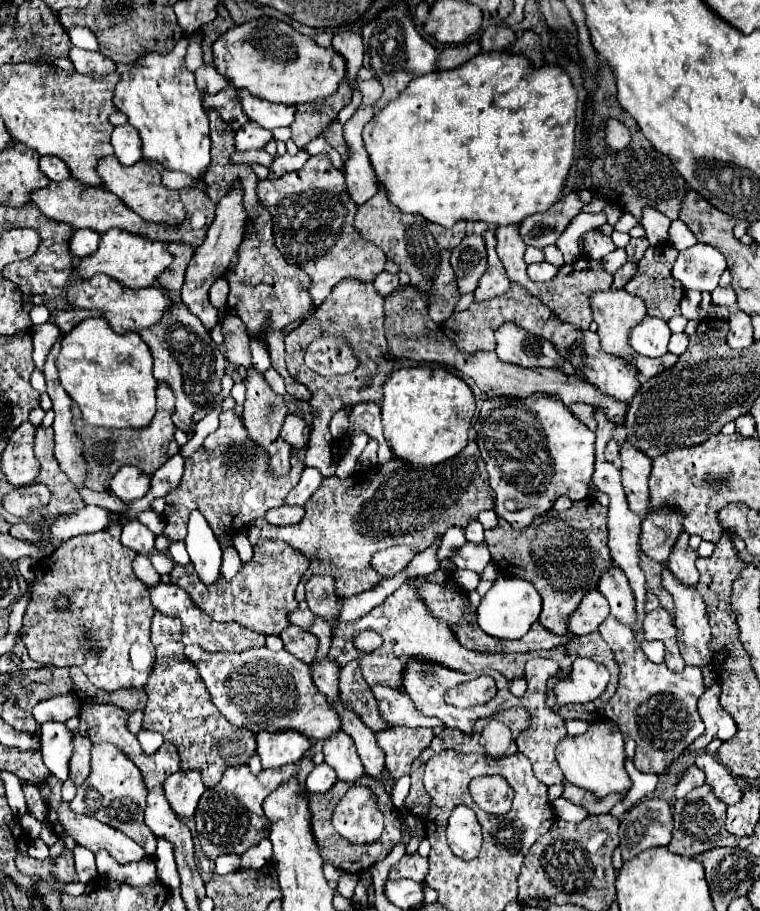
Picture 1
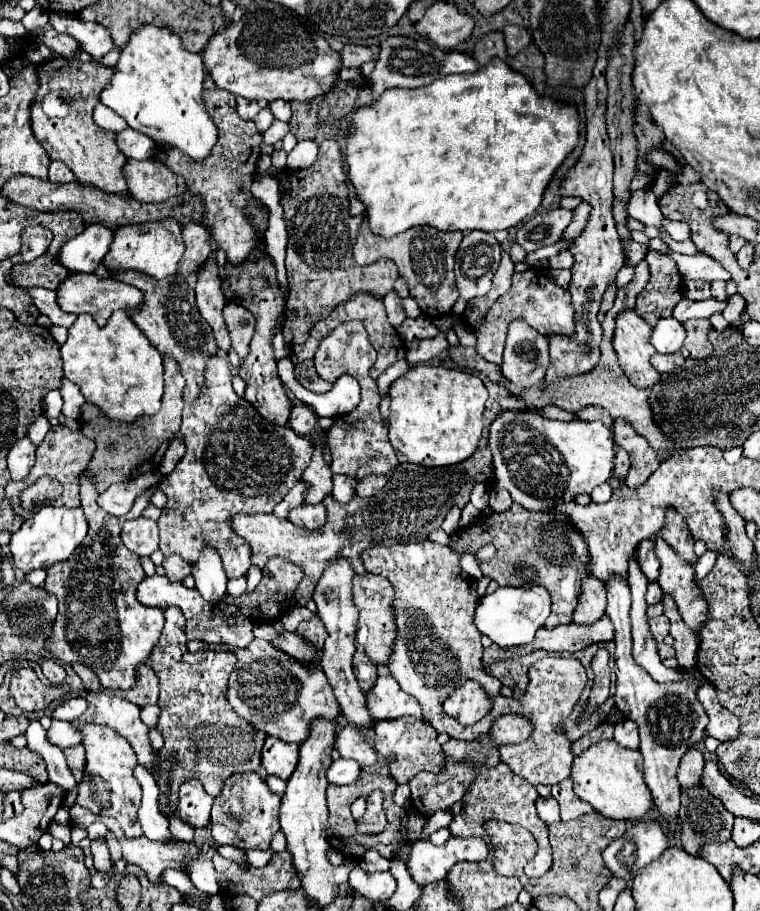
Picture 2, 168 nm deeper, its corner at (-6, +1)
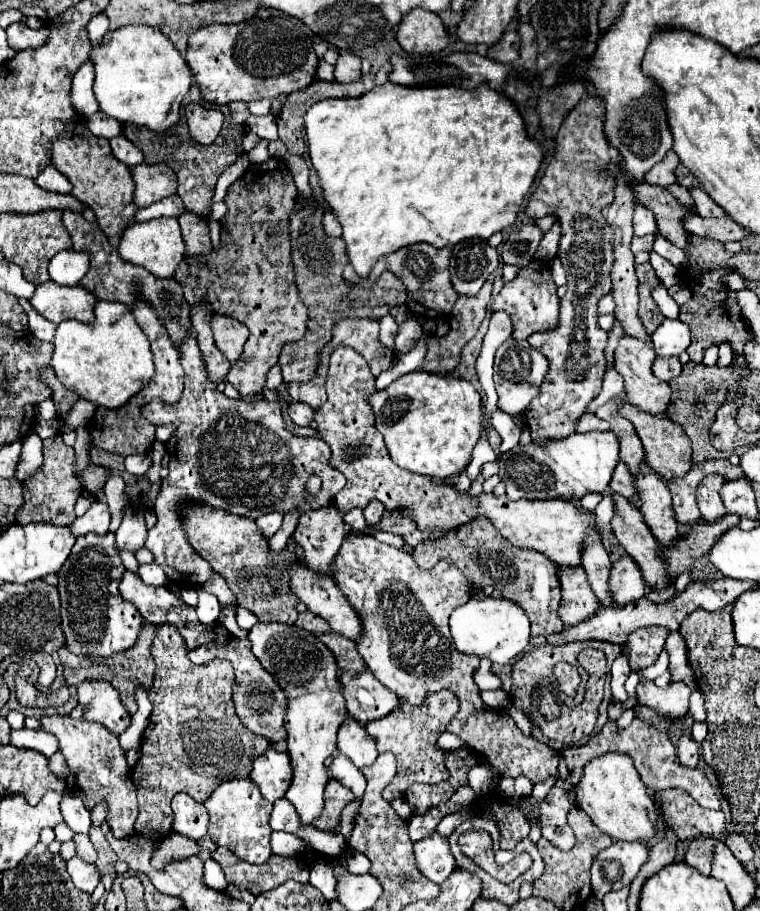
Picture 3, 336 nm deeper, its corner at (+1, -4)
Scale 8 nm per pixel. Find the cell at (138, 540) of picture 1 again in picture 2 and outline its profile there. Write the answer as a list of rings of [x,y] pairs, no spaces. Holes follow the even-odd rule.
[[[138,517],[134,521],[126,521],[122,529],[124,545],[138,553],[140,557],[152,555],[158,549],[158,525],[152,519]]]

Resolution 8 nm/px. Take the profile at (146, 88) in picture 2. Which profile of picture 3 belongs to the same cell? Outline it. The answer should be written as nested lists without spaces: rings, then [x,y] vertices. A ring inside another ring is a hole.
[[[139,24],[107,30],[101,44],[91,50],[91,62],[95,68],[93,92],[103,114],[119,122],[147,126],[153,132],[169,132],[175,128],[181,100],[189,92],[193,74],[185,58],[161,30]]]

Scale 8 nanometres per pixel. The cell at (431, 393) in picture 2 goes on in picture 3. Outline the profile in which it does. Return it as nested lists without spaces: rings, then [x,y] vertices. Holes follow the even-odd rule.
[[[415,370],[391,382],[385,390],[377,390],[375,394],[367,396],[367,400],[377,418],[377,430],[385,436],[391,460],[403,470],[431,476],[435,480],[445,480],[449,476],[461,474],[471,462],[471,452],[483,432],[481,396],[471,382],[455,376],[437,376],[425,370]]]

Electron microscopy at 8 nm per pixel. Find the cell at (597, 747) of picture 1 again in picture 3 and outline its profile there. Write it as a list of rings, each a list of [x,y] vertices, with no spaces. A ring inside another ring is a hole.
[[[605,754],[585,766],[581,782],[575,786],[577,806],[591,818],[591,822],[613,840],[647,842],[657,834],[657,806],[639,778],[633,760],[625,754]]]

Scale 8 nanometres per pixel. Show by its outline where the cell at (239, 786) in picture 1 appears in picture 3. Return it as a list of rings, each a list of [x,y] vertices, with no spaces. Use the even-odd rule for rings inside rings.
[[[227,780],[219,784],[215,792],[207,798],[205,808],[211,816],[209,836],[217,846],[229,848],[237,858],[251,864],[263,864],[271,856],[269,816],[273,804],[261,796],[255,784],[251,784],[249,780]]]

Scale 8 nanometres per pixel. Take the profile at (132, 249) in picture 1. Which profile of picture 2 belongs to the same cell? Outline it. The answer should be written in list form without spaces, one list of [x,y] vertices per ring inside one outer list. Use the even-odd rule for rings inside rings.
[[[154,221],[154,223],[140,223],[140,225],[124,225],[114,231],[114,241],[110,245],[108,255],[104,257],[102,265],[110,273],[118,271],[140,271],[154,279],[164,279],[174,275],[178,269],[178,261],[184,253],[184,241],[180,235],[180,225],[176,221]]]

